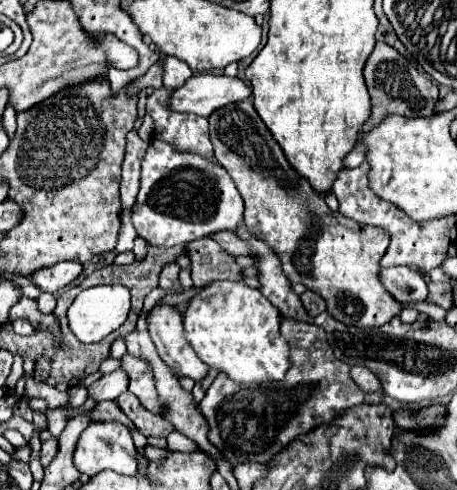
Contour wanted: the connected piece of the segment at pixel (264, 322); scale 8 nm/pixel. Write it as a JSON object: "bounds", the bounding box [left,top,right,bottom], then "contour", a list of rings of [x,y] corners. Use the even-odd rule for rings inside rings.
{"bounds":[183,281,289,383],"contour":[[[211,281],[197,295],[189,299],[187,311],[183,315],[185,337],[209,367],[227,373],[239,383],[261,383],[261,381],[281,381],[289,369],[289,347],[279,335],[281,313],[273,303],[269,303],[259,289],[235,281]]]}

